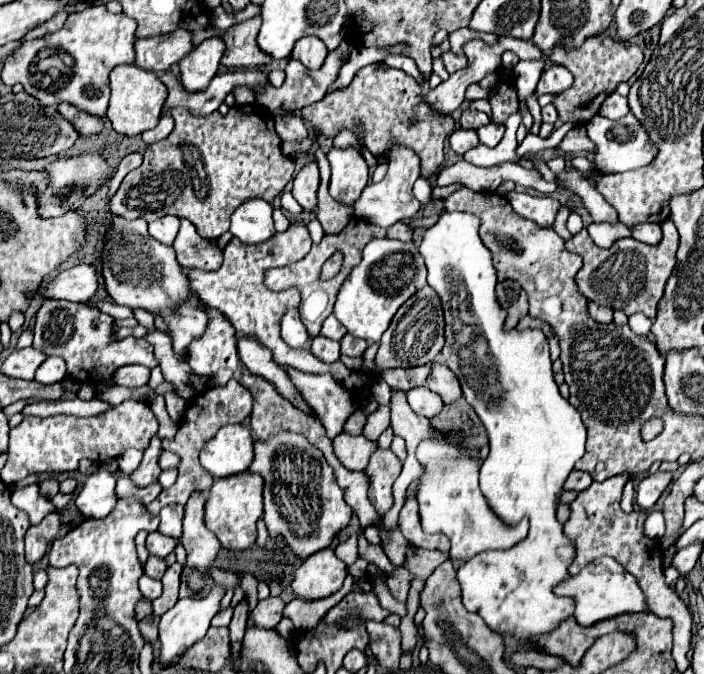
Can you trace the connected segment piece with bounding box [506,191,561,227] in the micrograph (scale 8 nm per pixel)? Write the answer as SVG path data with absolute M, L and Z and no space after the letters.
M508 193L506 199L510 199L510 205L514 207L514 211L526 219L536 221L538 225L546 227L552 225L559 211L561 204L558 200L551 197L534 197L534 195L524 195L524 193Z

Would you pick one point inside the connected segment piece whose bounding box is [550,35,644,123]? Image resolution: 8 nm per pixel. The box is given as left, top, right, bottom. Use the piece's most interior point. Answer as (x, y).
(601, 63)

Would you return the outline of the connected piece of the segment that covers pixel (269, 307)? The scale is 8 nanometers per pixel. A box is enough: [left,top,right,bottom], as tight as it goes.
[186,223,372,405]

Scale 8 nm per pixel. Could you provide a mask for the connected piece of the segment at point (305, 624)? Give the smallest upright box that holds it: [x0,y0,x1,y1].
[284,575,354,631]

